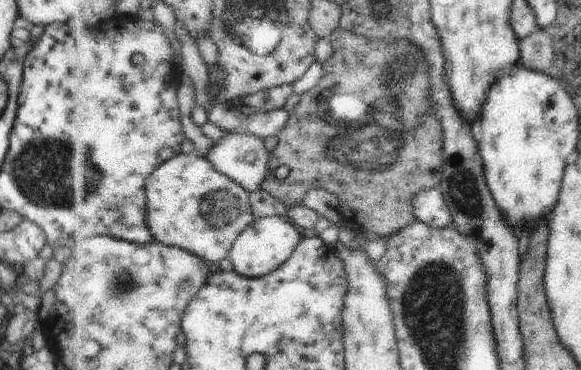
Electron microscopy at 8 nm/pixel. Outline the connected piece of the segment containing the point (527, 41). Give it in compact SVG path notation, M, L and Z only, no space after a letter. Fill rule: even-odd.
M536 29L529 37L519 41L521 67L537 73L547 73L553 61L554 29Z

